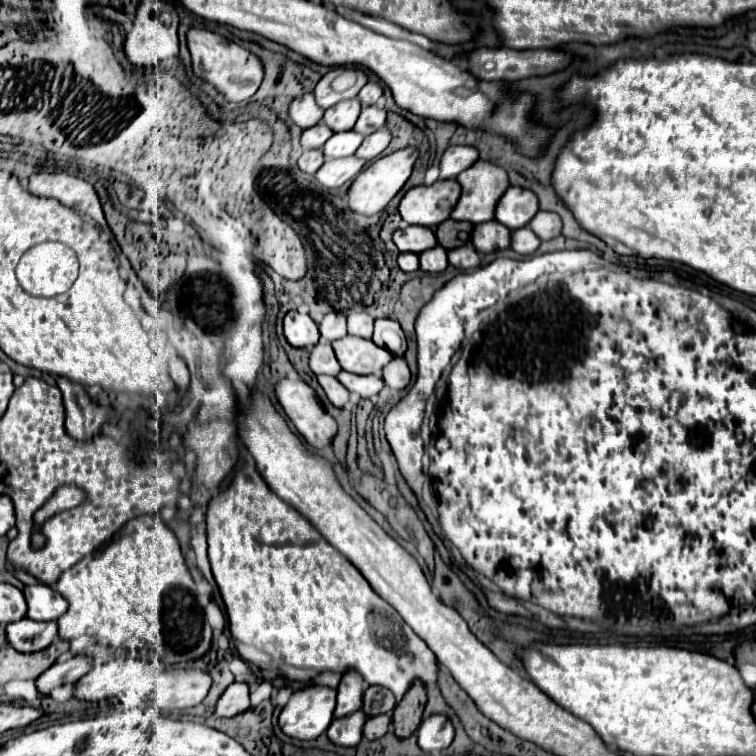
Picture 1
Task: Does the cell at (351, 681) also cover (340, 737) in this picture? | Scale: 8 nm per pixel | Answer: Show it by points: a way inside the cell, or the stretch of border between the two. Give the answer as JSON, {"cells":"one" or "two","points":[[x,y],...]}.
{"cells":"two","points":[[335,718],[345,717],[346,715],[350,715],[350,713],[354,713],[354,711],[358,711],[358,709],[362,708]]}

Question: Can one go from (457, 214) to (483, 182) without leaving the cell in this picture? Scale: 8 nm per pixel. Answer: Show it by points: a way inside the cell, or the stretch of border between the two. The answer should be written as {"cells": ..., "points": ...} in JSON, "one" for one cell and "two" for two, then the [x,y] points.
{"cells":"one","points":[[468,201]]}

